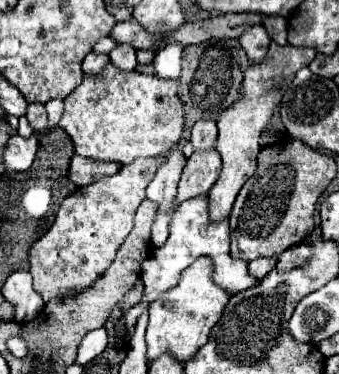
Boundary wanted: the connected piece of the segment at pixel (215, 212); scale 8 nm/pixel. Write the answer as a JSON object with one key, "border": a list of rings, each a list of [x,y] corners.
{"border":[[[270,42],[266,56],[260,62],[250,62],[250,66],[244,70],[244,80],[238,100],[218,116],[220,132],[216,140],[216,150],[222,156],[222,172],[214,188],[208,192],[212,220],[222,220],[230,214],[236,194],[240,192],[240,186],[250,178],[250,174],[256,172],[256,156],[260,152],[258,146],[260,132],[268,126],[274,108],[280,104],[282,96],[290,88],[296,72],[308,66],[314,60],[314,56],[316,56],[314,48],[294,48],[290,44],[278,46],[276,42]]]}

